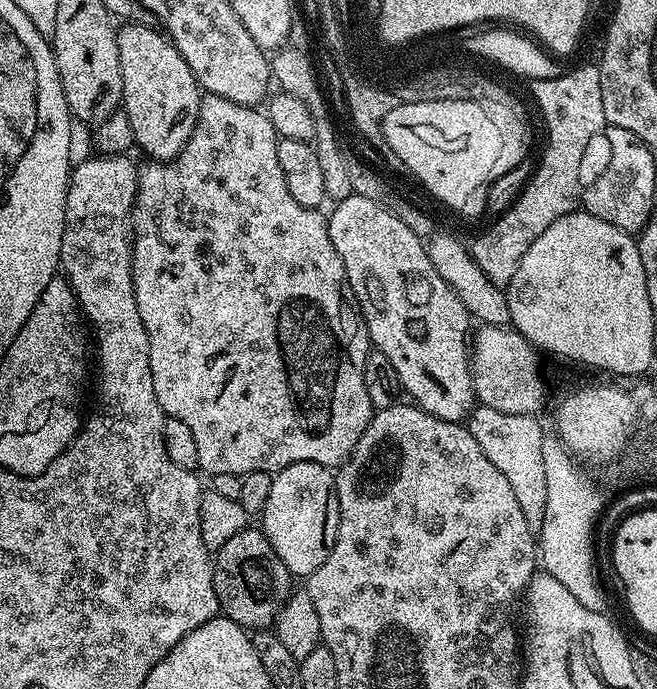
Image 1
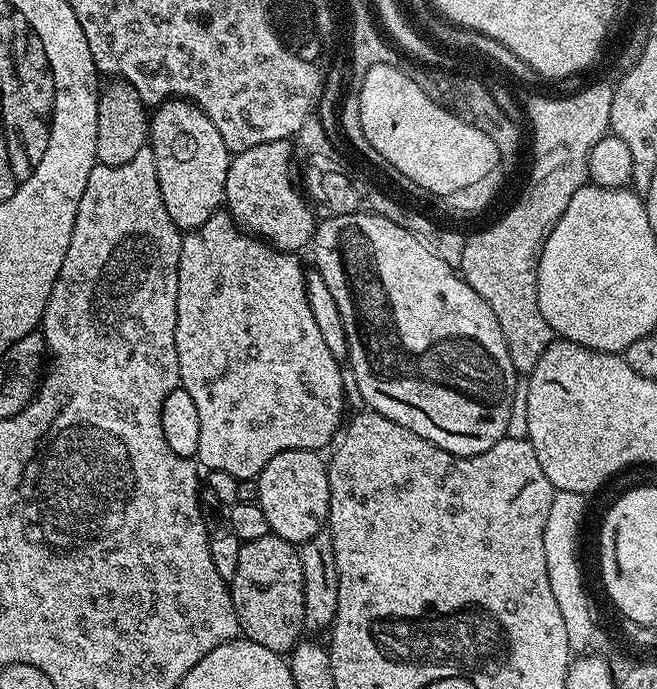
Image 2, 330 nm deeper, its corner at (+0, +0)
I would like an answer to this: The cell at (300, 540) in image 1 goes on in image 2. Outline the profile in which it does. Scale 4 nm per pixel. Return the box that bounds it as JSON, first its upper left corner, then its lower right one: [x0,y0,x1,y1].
[258,448,330,546]

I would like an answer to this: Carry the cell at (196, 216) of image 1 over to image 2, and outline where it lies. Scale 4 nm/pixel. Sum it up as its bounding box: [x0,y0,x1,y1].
[176,210,344,481]

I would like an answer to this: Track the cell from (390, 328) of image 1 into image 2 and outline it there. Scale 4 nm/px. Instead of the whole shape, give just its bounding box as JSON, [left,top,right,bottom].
[311,214,518,456]

